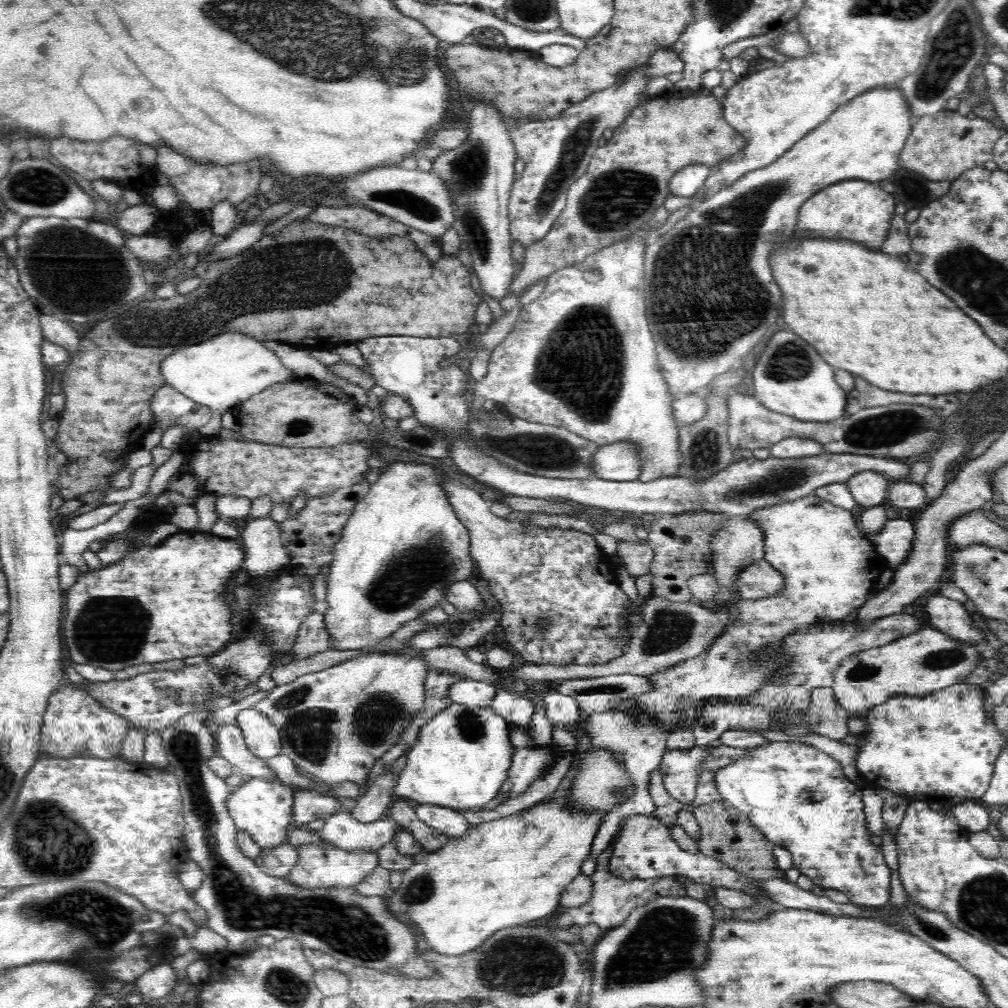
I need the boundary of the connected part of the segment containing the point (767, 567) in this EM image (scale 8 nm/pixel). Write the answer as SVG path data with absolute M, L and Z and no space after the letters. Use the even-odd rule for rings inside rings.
M764 559L758 560L740 572L736 589L740 593L739 597L746 600L769 597L784 590L784 577Z

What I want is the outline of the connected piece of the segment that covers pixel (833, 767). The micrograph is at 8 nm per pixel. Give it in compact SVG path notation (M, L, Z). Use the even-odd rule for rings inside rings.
M769 742L748 748L746 756L718 768L714 784L723 800L737 808L750 823L775 845L792 853L794 868L809 876L816 886L844 892L849 902L858 906L889 909L890 868L880 845L872 842L864 813L862 791L844 776L843 766L829 754L802 742Z

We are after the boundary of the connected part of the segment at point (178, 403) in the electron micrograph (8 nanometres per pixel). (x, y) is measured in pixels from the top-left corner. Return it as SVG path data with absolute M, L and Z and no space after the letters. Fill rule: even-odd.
M168 385L161 386L150 400L154 411L154 428L166 429L180 417L197 409L196 401Z

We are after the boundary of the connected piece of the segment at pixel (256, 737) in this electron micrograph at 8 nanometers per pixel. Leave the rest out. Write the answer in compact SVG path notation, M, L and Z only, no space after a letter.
M254 707L243 709L235 718L250 752L264 760L281 754L279 728Z

